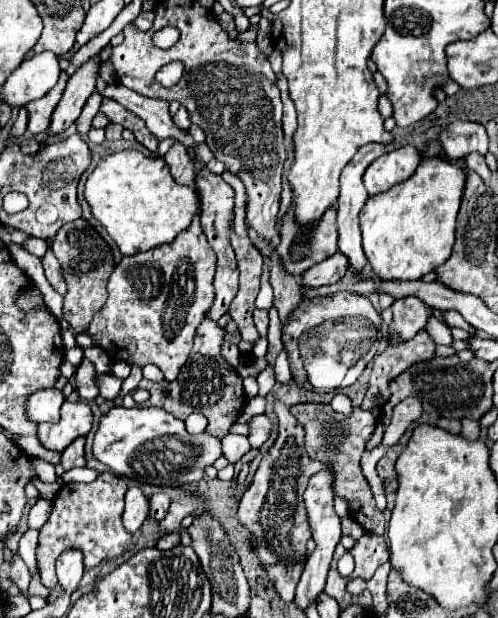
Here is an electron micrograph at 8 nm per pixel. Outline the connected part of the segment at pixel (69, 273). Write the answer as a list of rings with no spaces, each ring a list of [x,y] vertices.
[[[78,218],[62,226],[58,234],[52,238],[50,248],[58,258],[64,272],[64,280],[68,284],[68,294],[64,298],[64,308],[62,308],[64,320],[70,322],[76,334],[80,334],[82,330],[86,330],[86,326],[90,324],[90,318],[104,306],[108,298],[106,282],[116,266],[112,250],[106,244],[106,240],[94,230],[94,226],[90,226],[84,218]]]

